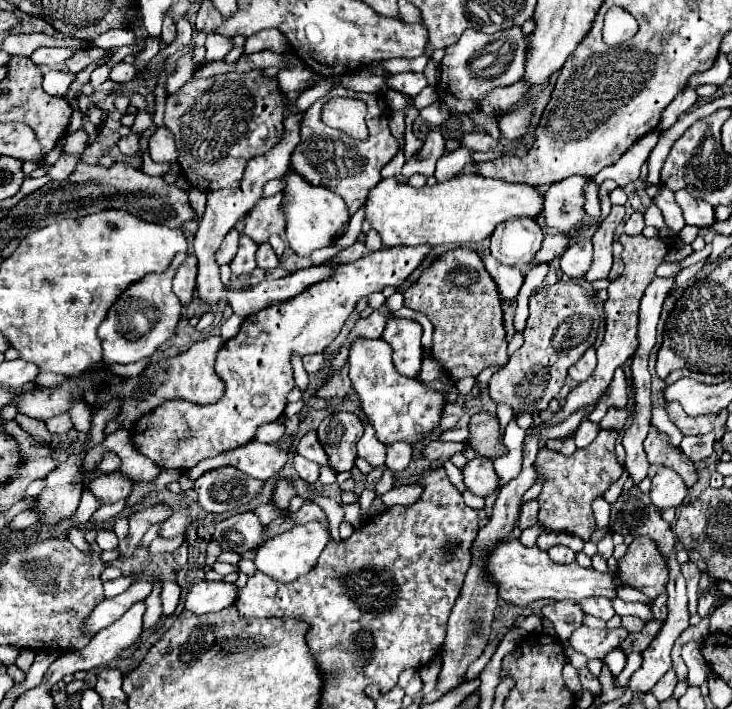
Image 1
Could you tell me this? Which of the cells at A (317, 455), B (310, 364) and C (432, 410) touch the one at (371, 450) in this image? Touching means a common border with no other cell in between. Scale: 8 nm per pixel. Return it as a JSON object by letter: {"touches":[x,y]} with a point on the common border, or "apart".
{"A":"apart","B":"apart","C":{"touches":[375,433]}}

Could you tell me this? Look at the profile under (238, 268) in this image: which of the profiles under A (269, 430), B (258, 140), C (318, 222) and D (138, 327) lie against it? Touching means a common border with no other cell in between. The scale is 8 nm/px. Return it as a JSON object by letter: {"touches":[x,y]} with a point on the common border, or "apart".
{"A":"apart","B":"apart","C":"apart","D":"apart"}

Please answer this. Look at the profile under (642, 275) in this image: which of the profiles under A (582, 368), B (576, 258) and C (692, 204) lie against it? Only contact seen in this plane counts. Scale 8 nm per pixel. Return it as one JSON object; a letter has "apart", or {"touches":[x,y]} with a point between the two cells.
{"A":{"touches":[593,369]},"B":"apart","C":"apart"}

